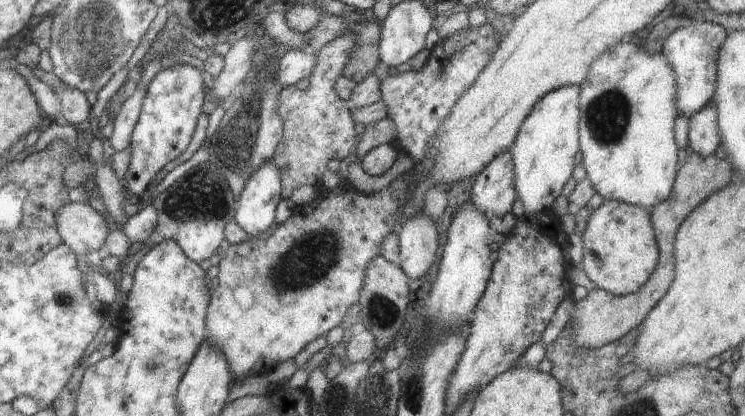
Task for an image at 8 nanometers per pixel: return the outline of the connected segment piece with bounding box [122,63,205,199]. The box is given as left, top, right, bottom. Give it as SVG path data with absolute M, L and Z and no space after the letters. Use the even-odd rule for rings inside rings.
M179 63L158 72L148 85L142 112L131 136L128 170L122 178L126 192L131 198L142 196L156 174L188 148L196 130L198 116L202 114L204 88L200 70L187 63Z

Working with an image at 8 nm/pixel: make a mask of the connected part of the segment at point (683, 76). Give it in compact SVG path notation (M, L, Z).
M696 19L690 26L678 27L667 34L662 54L668 58L676 74L678 86L678 113L690 118L711 104L716 92L716 61L718 51L727 37L727 30L719 24Z

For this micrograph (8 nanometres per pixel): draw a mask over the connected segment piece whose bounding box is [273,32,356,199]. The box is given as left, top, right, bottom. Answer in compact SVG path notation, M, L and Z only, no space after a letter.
M347 32L322 46L317 56L316 66L312 70L309 87L298 89L295 86L281 90L277 100L277 109L283 122L283 135L274 154L274 164L278 167L281 176L281 198L288 199L294 190L304 185L315 185L322 179L324 172L329 168L330 160L344 160L356 144L355 122L353 121L348 102L343 101L335 91L336 79L343 74L346 59L350 58L356 46L356 32Z

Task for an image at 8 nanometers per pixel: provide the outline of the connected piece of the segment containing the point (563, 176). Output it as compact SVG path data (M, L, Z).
M568 84L545 94L534 104L532 112L524 119L516 140L510 148L512 164L514 164L514 188L525 208L525 212L536 214L544 207L550 207L558 198L564 184L572 177L577 165L575 156L579 148L580 91L578 84Z

